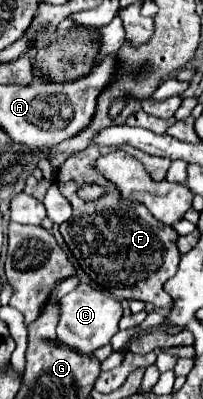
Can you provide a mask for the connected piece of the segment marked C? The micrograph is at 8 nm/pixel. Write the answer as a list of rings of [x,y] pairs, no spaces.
[[[80,283],[74,291],[60,299],[60,323],[58,323],[58,339],[64,345],[78,349],[80,353],[94,353],[96,349],[110,343],[110,339],[118,333],[118,321],[122,317],[122,305],[118,299],[104,295],[102,291],[92,289],[86,283]]]

